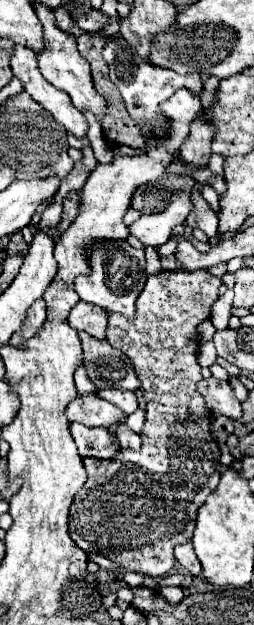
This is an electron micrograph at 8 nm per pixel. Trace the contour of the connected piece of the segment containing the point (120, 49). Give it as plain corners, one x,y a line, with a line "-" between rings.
106,38
106,46
104,46
104,52
102,52
106,64
108,64
108,70
110,70
110,80
118,86
124,102
126,102
126,108
128,108
128,114
132,116
134,122
138,122
140,126
140,132
144,136
162,136
162,132
166,130
168,124
164,124
164,116
160,114
158,106
168,100
176,90
180,88
188,88
192,92
200,92
202,90
202,80
196,72
192,74
186,74
186,76
180,76
172,70
166,70
164,74
164,68
160,66
152,66
148,62
144,62
140,56
136,56
134,48
122,38

